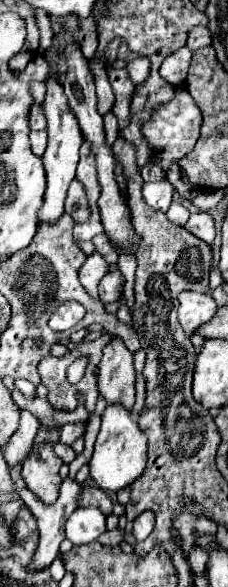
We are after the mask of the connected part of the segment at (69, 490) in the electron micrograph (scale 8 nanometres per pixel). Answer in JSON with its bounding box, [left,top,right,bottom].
[19,479,81,569]

